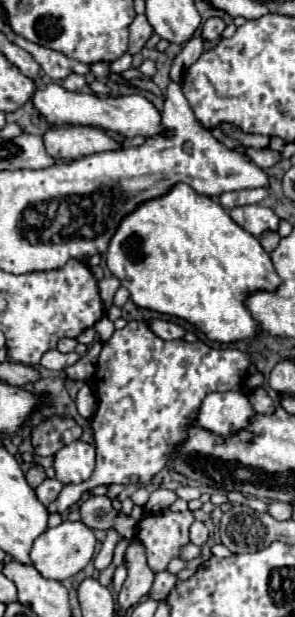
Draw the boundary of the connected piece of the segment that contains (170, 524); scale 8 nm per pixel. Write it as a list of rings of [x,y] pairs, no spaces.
[[[163,509],[159,513],[145,513],[133,537],[145,549],[147,565],[153,573],[167,571],[171,559],[181,557],[181,549],[191,541],[189,527],[195,523],[193,513]]]

